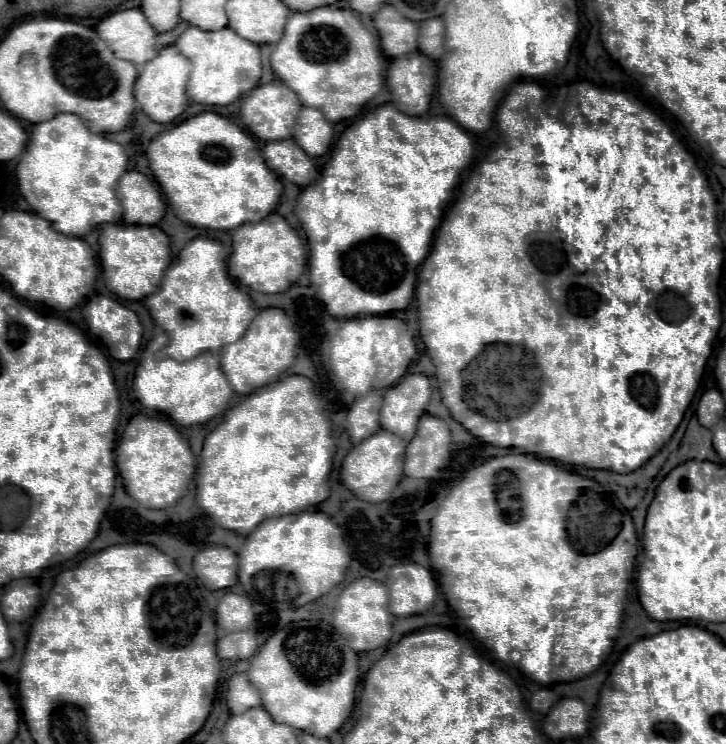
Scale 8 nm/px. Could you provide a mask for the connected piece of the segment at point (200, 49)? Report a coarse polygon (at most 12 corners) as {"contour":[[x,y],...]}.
{"contour":[[189,27],[187,95],[231,105],[261,79],[259,45]]}

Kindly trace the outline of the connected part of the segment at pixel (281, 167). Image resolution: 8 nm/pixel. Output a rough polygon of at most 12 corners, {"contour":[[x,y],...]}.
{"contour":[[293,139],[269,141],[269,169],[299,187],[317,177],[313,159]]}

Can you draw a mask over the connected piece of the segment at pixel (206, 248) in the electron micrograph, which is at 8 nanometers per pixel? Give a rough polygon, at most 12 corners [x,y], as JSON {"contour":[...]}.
{"contour":[[195,237],[143,303],[189,361],[257,315],[223,243]]}

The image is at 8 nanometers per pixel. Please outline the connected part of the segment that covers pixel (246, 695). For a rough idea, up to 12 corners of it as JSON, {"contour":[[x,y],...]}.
{"contour":[[245,673],[229,679],[227,703],[233,715],[261,705]]}

